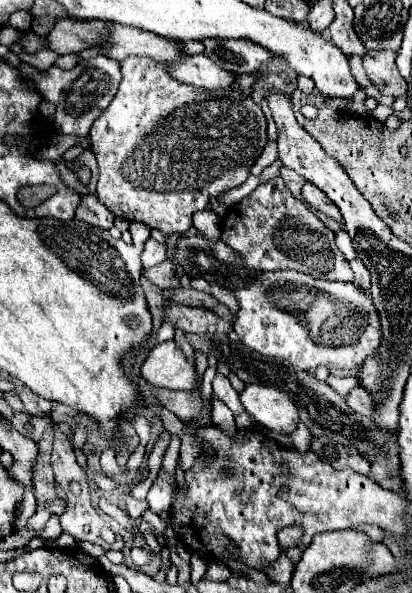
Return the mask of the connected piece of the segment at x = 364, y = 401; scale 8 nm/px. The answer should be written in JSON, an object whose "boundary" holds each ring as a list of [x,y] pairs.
{"boundary":[[[357,386],[355,390],[351,390],[351,394],[347,396],[347,404],[351,410],[363,414],[363,416],[375,416],[375,400],[371,396],[371,392],[367,392],[363,386]]]}

